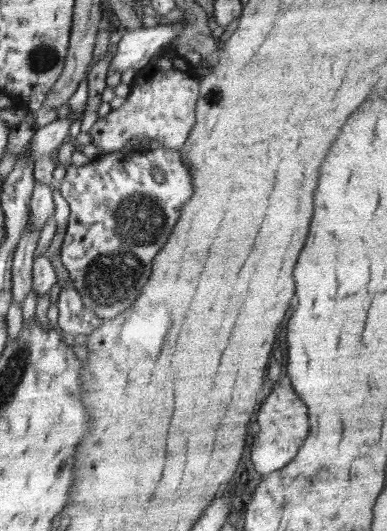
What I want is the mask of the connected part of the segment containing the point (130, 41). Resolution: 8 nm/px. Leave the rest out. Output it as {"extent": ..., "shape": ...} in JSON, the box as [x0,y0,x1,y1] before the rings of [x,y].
{"extent":[111,21,186,72],"shape":[[[186,21],[166,25],[147,22],[142,28],[125,31],[117,43],[118,50],[112,58],[111,65],[116,71],[122,72],[136,67],[140,61],[154,59],[154,53],[162,49],[166,43],[170,43],[184,28]]]}

